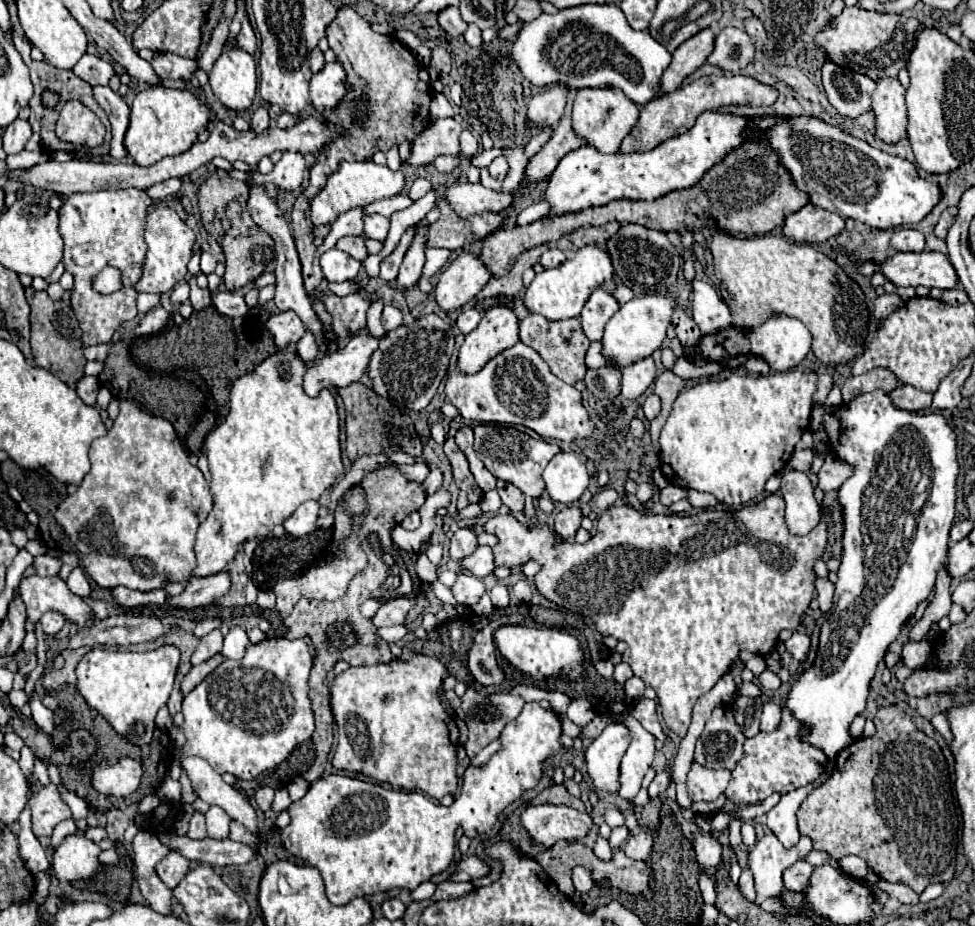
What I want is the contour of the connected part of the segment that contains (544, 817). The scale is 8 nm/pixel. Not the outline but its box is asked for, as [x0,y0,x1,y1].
[522,804,592,848]

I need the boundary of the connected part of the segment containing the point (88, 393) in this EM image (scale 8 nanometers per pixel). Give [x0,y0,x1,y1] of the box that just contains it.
[74,376,98,406]

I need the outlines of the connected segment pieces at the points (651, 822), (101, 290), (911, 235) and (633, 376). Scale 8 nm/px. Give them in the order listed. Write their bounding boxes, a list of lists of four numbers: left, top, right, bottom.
[[634,798,662,828],[92,268,122,294],[890,228,924,252],[622,358,656,398]]

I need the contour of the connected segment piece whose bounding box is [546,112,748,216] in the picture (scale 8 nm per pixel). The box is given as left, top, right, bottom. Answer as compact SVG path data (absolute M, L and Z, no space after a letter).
M704 112L688 132L668 138L648 152L602 154L590 144L580 146L578 150L566 154L550 176L546 188L546 198L552 206L550 214L578 212L590 206L604 206L606 202L620 198L654 200L668 192L690 188L706 170L718 164L734 146L738 146L738 142L742 142L746 122L746 118L732 114Z

